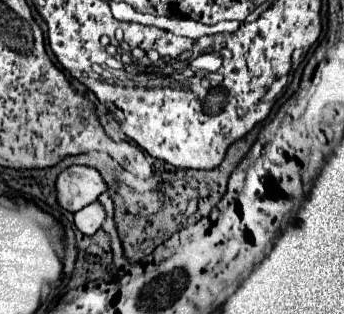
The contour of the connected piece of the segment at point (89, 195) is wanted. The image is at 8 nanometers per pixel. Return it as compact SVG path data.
M71 165L65 171L61 171L57 179L59 205L73 213L97 201L97 197L105 191L107 183L95 167Z

